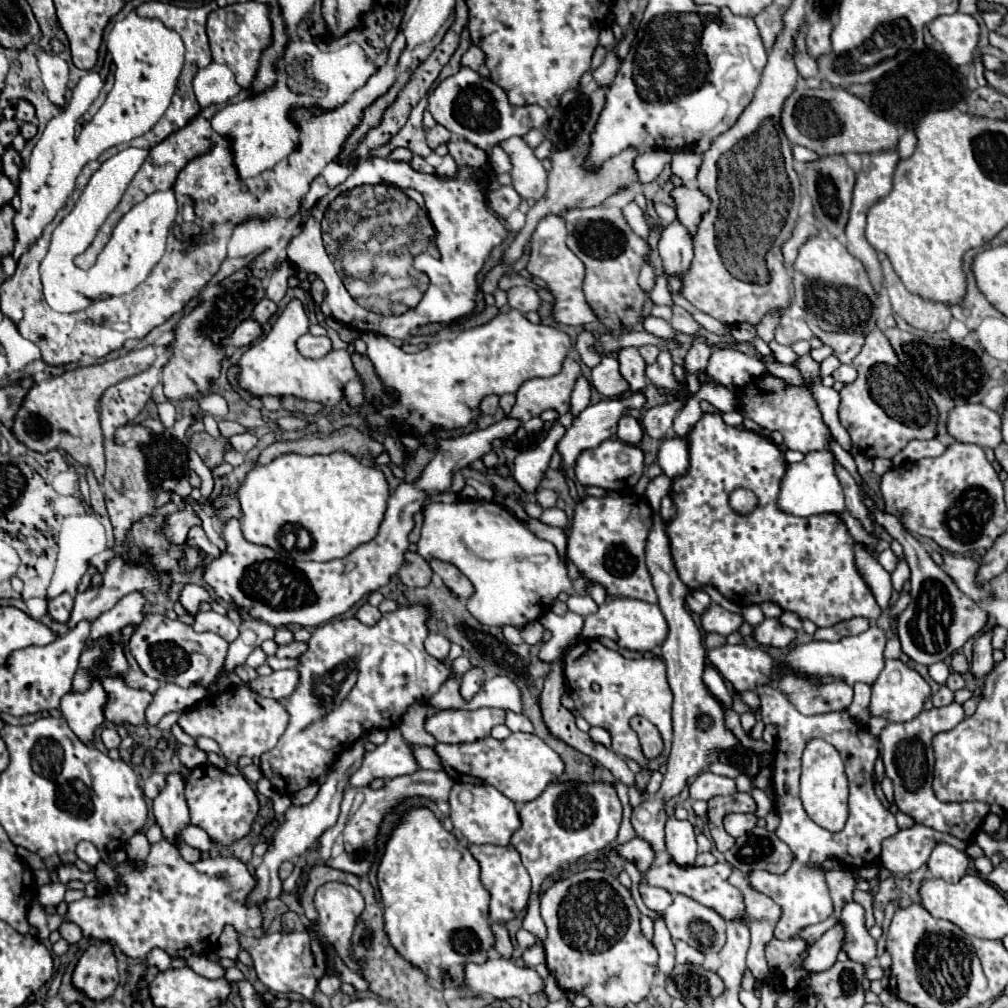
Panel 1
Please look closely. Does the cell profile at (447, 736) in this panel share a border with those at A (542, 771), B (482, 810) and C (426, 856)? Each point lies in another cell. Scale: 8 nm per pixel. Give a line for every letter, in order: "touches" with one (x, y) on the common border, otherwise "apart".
A: touches (465, 742)
B: apart
C: apart

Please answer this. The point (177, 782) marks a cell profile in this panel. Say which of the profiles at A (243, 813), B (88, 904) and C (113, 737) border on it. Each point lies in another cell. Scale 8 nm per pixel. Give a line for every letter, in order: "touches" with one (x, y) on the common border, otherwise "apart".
A: touches (186, 799)
B: touches (162, 839)
C: apart

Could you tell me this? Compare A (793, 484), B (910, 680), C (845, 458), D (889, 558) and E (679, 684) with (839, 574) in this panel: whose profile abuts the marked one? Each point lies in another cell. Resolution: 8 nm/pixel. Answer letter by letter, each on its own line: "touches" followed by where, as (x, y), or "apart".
A: touches (792, 513)
B: apart
C: apart
D: apart
E: touches (672, 559)

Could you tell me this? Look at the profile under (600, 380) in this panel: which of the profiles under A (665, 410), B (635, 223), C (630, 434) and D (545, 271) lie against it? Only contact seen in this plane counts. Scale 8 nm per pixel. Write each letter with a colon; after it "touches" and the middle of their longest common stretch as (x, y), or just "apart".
A: apart
B: apart
C: apart
D: apart

